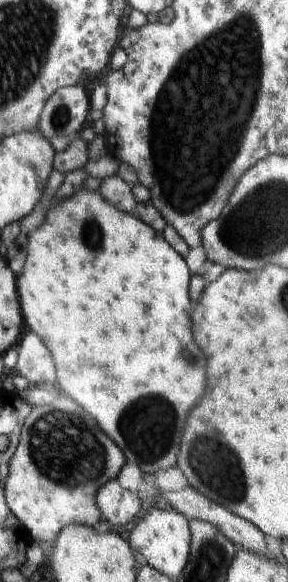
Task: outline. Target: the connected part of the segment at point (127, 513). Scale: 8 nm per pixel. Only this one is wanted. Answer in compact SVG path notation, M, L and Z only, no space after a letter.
M117 479L101 485L96 492L96 503L100 514L112 526L125 526L138 519L141 499L138 494L125 490Z

